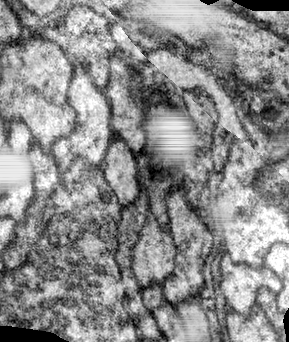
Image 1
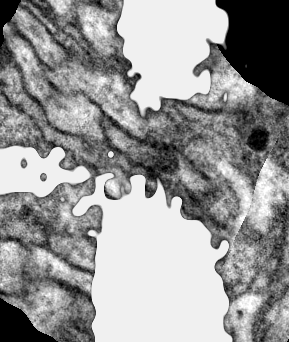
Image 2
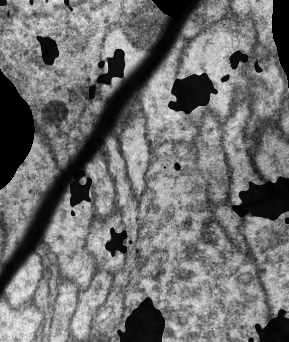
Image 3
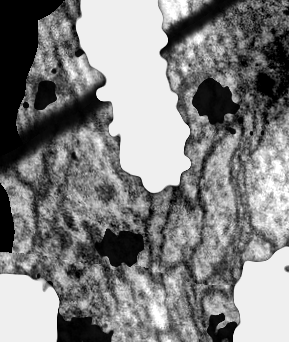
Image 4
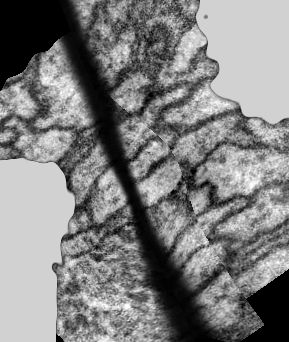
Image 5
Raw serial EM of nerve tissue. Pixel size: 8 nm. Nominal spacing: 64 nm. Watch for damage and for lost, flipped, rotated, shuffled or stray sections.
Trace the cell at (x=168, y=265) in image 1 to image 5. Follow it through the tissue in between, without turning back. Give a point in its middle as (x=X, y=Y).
(x=112, y=192)

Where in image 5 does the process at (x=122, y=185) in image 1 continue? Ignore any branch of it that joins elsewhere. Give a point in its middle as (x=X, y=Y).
(x=164, y=181)

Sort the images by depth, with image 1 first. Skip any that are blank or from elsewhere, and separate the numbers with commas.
1, 2, 3, 4, 5

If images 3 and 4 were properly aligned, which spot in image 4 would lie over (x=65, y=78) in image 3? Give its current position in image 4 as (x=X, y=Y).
(x=253, y=51)

